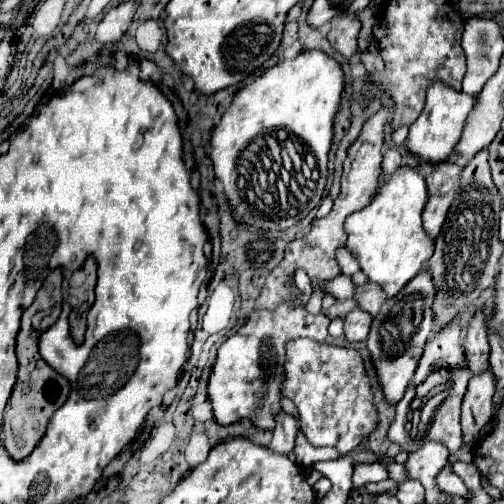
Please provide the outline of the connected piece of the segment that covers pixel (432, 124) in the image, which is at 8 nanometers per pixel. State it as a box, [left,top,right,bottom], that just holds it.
[406,82,476,162]

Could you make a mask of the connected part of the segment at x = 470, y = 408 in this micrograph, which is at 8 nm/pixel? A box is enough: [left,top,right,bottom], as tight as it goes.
[460,370,496,444]

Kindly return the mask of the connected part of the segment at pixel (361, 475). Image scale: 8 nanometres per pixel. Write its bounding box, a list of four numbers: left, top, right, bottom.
[352,462,388,490]

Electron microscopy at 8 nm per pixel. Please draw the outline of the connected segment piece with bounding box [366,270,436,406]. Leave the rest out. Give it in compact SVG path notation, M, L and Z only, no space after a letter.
M422 270L414 280L408 282L408 286L402 288L400 294L386 300L378 316L372 320L366 346L370 350L370 360L376 370L378 384L382 386L384 400L388 406L394 406L404 396L406 388L412 382L418 360L424 352L424 344L428 336L434 334L434 324L432 324L434 294L436 294L436 288L434 288L432 276Z

